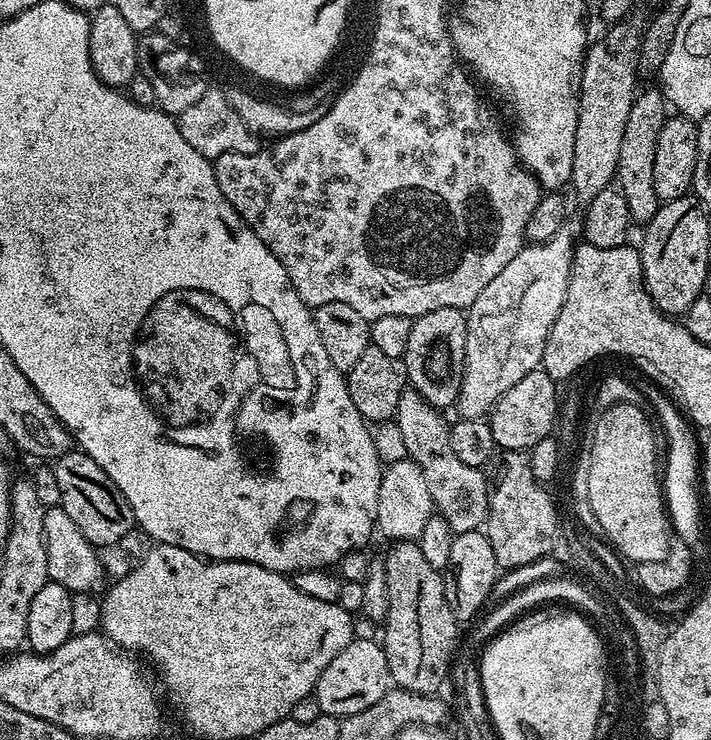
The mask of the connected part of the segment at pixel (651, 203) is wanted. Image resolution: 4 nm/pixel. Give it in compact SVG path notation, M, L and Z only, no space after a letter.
M653 86L637 91L632 99L630 115L626 118L626 131L622 133L622 147L618 149L618 166L616 167L615 187L626 198L626 210L637 225L647 225L659 210L662 201L654 190L654 150L658 150L658 134L666 119L666 101L663 91Z

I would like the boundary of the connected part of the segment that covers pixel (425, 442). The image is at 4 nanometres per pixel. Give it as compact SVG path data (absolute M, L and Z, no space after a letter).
M405 387L398 398L394 423L402 433L408 451L407 459L422 468L429 486L433 509L446 518L453 533L475 532L488 518L488 477L474 466L466 466L450 447L450 424L444 421L445 413L434 407L422 394Z

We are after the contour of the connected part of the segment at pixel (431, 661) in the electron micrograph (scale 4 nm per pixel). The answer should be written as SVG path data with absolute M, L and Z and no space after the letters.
M401 540L391 547L388 556L383 557L390 598L390 610L382 621L382 647L388 674L395 687L426 696L435 693L436 687L448 676L448 667L454 662L451 648L453 637L458 633L458 622L446 602L441 569L426 562L419 543Z

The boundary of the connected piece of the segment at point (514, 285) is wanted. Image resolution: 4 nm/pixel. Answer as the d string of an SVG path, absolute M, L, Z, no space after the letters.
M565 226L541 244L525 243L514 259L490 281L466 309L466 358L455 407L463 418L484 418L492 407L530 370L544 363L546 338L562 310L570 282L572 253L578 232Z

